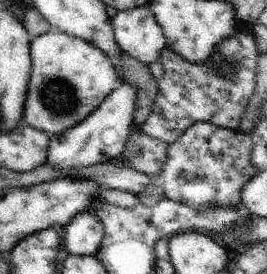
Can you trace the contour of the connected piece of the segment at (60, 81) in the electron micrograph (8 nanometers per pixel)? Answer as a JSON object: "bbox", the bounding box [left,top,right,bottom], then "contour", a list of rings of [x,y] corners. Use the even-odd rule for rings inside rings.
{"bbox":[22,29,123,135],"contour":[[[53,29],[42,36],[36,37],[30,43],[30,58],[32,70],[22,122],[27,123],[27,126],[39,129],[39,131],[47,132],[49,135],[75,127],[92,111],[95,111],[107,99],[107,96],[123,83],[119,69],[98,47]]]}

